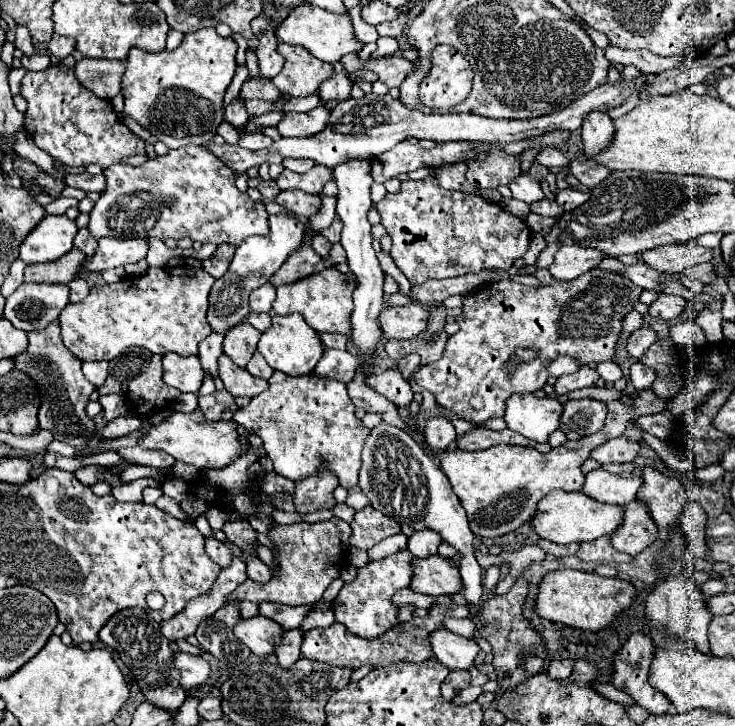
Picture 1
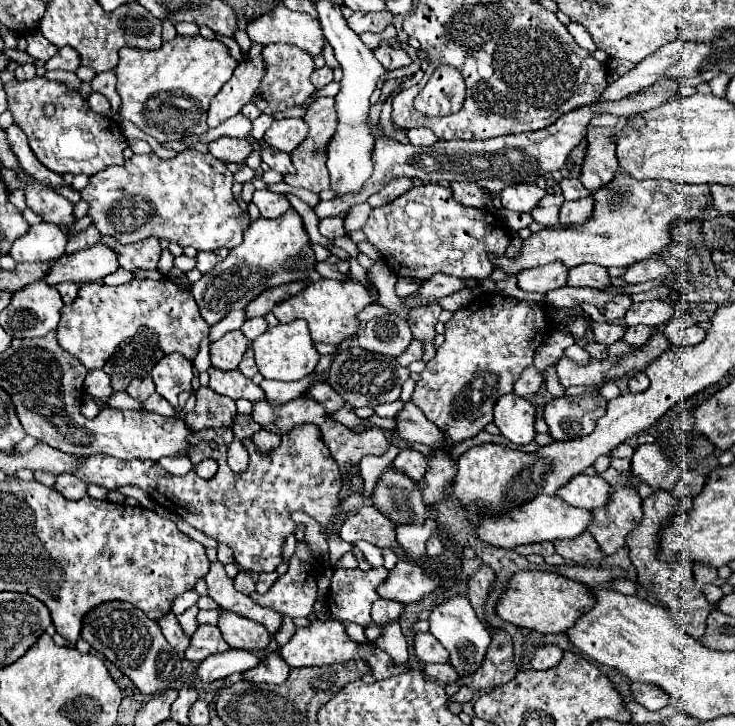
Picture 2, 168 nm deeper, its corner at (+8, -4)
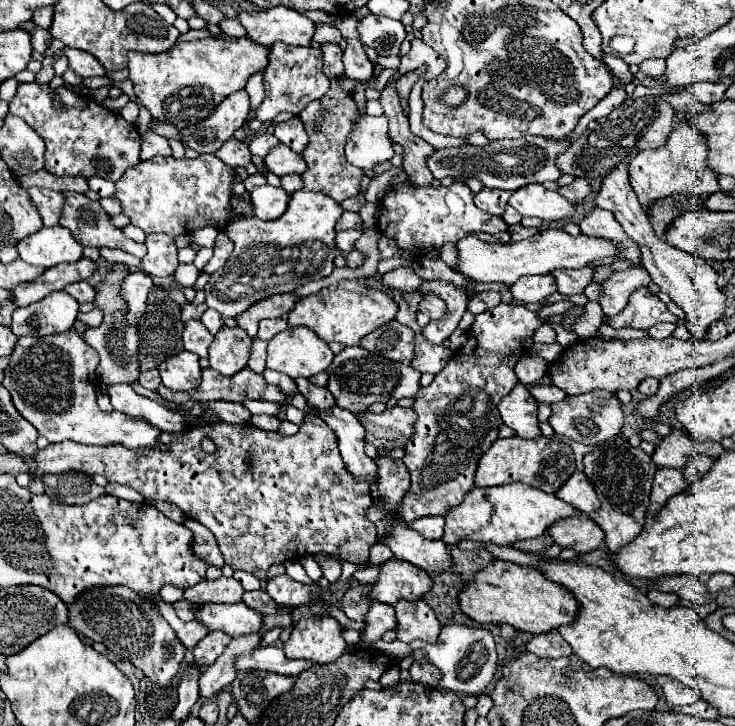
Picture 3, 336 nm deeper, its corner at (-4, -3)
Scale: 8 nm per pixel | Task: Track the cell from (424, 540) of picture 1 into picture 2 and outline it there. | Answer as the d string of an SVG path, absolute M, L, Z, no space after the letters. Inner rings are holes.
M426 519L424 523L418 525L400 525L400 529L396 531L400 545L404 545L412 557L420 557L420 553L426 553L428 537L436 533L436 521Z

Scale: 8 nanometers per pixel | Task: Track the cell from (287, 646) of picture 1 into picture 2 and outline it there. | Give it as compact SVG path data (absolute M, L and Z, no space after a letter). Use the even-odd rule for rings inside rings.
M274 651L270 655L266 655L266 659L260 665L256 665L250 671L246 671L242 675L242 679L248 681L248 683L274 683L274 685L282 685L288 679L288 673L290 673L288 663Z

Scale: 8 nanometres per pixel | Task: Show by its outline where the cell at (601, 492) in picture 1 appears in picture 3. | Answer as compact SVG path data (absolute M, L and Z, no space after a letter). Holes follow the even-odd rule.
M580 470L570 476L570 480L556 492L556 496L584 514L590 514L600 508L600 500L596 496L596 490L592 488L592 482Z

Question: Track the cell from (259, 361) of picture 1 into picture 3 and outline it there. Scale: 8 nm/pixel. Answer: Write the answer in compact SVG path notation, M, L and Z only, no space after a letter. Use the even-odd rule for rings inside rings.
M254 338L254 344L252 344L252 354L250 354L248 366L250 366L256 374L264 374L264 370L266 370L264 360L266 360L266 342L262 342L262 340Z

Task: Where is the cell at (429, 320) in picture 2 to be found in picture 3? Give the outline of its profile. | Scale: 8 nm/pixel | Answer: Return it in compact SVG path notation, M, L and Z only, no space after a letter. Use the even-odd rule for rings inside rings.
M426 294L424 300L418 304L418 310L422 310L424 314L428 314L432 320L438 320L440 316L444 316L444 312L446 312L446 304L444 304L438 296L434 296L434 294Z

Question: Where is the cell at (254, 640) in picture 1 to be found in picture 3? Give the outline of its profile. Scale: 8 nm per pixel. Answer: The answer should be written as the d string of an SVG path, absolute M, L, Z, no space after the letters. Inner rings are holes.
M244 602L238 604L202 604L196 618L208 624L210 630L222 630L234 636L250 636L258 634L264 628L264 616L260 612L252 612Z

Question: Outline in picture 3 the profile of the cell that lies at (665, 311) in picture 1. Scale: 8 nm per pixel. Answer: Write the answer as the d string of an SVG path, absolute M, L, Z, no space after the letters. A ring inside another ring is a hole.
M638 288L630 300L628 306L610 318L610 326L614 328L650 328L656 322L678 322L678 318L666 308L666 304L648 292L648 288Z

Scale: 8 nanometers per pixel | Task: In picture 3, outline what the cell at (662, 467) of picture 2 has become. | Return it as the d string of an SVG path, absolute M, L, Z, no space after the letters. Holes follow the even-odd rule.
M672 430L670 436L666 436L652 454L652 462L656 464L656 468L676 468L684 472L688 460L694 454L698 454L698 442L694 442L680 430Z

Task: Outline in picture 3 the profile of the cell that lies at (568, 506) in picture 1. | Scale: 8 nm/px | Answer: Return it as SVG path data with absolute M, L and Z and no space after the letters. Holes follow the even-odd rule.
M520 482L492 488L474 488L464 496L464 502L460 506L452 508L452 512L444 516L446 528L442 542L454 546L462 540L474 540L474 542L490 542L496 546L512 546L518 540L542 536L558 520L572 518L578 514L580 512L576 508L572 508L558 496L540 492Z

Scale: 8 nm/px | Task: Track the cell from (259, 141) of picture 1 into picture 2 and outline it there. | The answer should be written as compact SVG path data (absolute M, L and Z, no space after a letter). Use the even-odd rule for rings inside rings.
M218 137L208 145L208 153L224 163L244 163L244 159L252 153L252 147L246 139L236 137Z

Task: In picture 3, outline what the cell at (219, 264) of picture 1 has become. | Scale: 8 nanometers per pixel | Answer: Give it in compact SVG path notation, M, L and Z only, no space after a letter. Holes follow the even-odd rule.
M218 234L218 238L216 238L216 244L214 244L214 256L210 258L210 262L204 266L204 272L216 272L216 270L220 270L224 264L226 264L226 260L228 260L228 256L232 254L232 240L228 240L228 236L226 234Z

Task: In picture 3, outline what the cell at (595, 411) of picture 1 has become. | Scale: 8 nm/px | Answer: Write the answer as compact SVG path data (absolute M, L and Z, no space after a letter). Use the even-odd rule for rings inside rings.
M604 390L580 394L580 396L568 396L562 402L552 404L552 416L548 420L548 424L554 428L556 434L576 440L580 444L590 444L590 446L606 442L614 438L616 434L620 434L622 422L624 422L624 412L622 412L622 404L618 396ZM598 400L602 400L602 404L598 404Z

